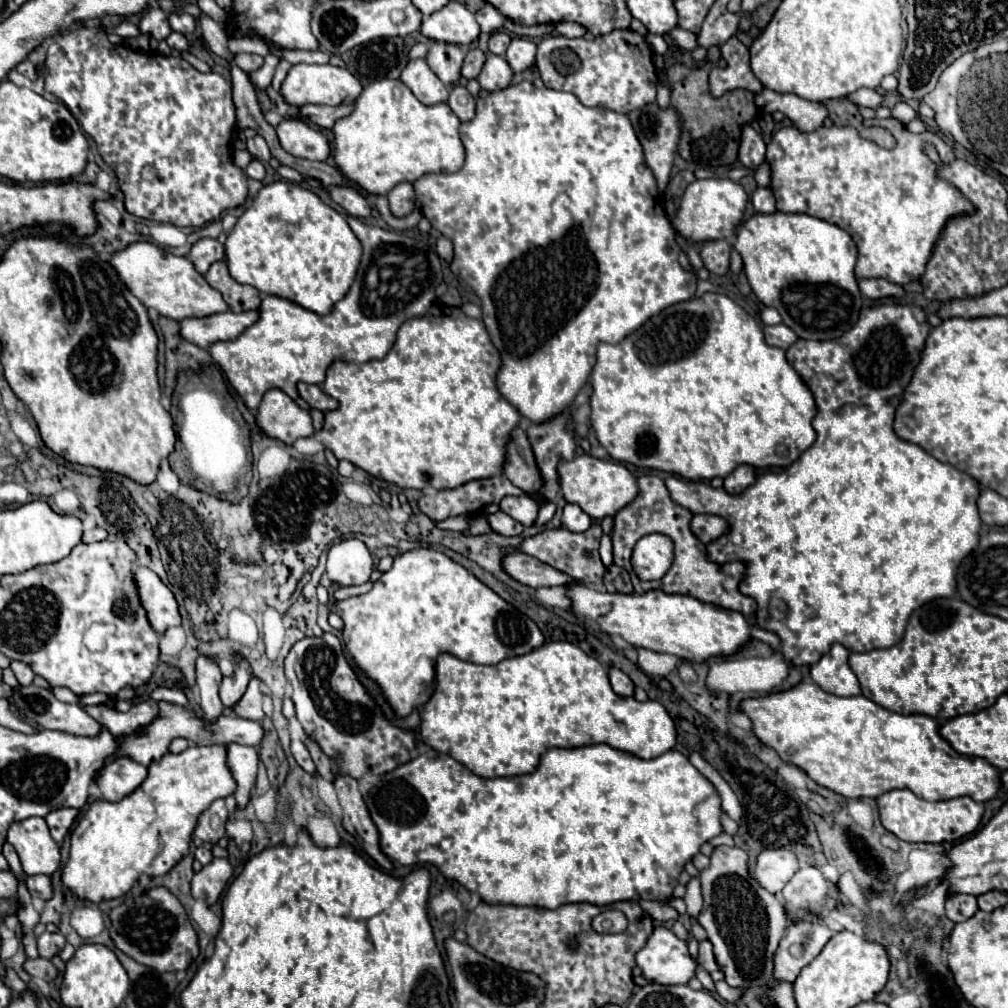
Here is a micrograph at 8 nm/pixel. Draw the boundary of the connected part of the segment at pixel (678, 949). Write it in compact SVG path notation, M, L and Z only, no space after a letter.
M663 925L655 927L655 931L647 939L645 947L635 955L635 959L637 959L637 965L643 971L643 977L649 979L649 981L661 983L661 985L687 985L689 979L695 977L695 967L703 967L707 973L713 973L713 971L721 969L719 963L717 963L717 959L715 959L713 945L711 945L709 939L705 939L705 941L699 943L699 955L697 955L697 959L693 959L687 953L687 943L681 941L673 931L669 931Z

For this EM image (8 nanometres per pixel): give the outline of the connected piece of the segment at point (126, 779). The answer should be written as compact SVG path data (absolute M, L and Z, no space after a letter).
M117 757L103 765L103 769L97 775L97 785L103 793L103 799L119 801L131 791L135 791L145 777L147 767L129 757Z

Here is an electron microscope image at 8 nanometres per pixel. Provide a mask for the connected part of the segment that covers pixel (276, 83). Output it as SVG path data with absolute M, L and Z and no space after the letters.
M281 59L281 63L277 65L275 75L273 75L273 83L271 83L271 87L273 87L277 93L281 93L281 83L285 81L285 77L287 77L287 73L289 73L291 67L293 67L293 65L291 65L289 61L285 61L285 59Z

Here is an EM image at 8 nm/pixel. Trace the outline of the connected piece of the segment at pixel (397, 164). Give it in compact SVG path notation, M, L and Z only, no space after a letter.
M379 79L379 81L373 81L371 85L367 85L367 87L363 89L363 93L359 95L359 99L355 101L355 109L353 109L347 117L339 119L339 121L333 125L333 159L335 159L337 167L343 171L343 175L345 175L349 181L361 185L365 191L369 191L369 193L373 193L373 195L387 195L387 193L389 193L393 187L397 187L399 183L403 183L403 181L413 183L413 181L417 181L419 177L423 177L423 175L427 175L427 173L455 173L455 171L463 165L463 143L461 143L461 139L459 139L459 125L461 125L459 117L449 109L447 103L439 103L439 105L427 107L427 105L423 105L401 81L395 81L395 79Z

